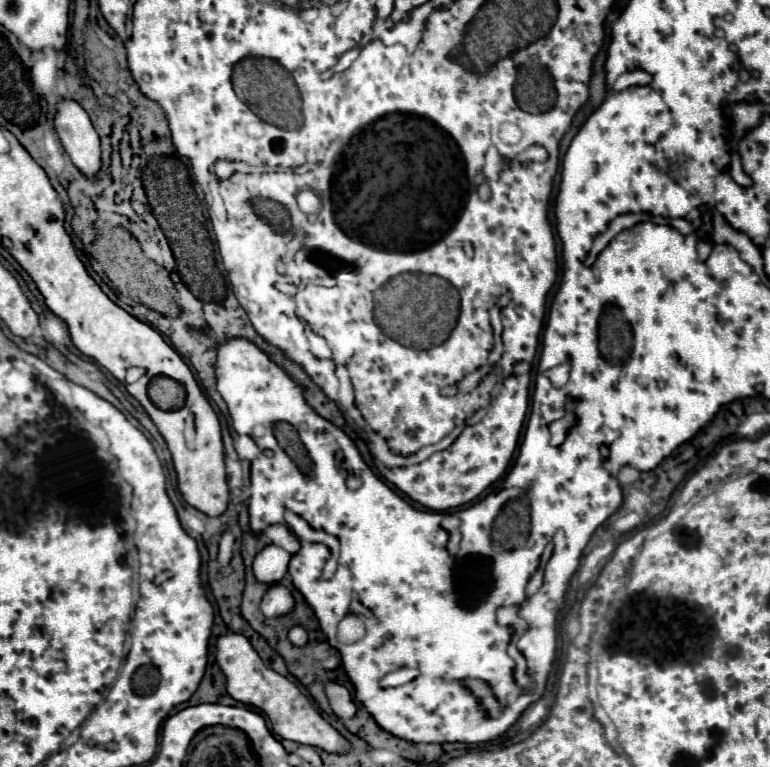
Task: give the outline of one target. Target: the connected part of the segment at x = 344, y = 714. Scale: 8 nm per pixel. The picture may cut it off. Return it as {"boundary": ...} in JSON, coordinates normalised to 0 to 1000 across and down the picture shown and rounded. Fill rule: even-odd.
{"boundary":[[[425,892],[422,897],[425,902],[425,910],[427,910],[427,918],[430,918],[430,926],[443,936],[443,939],[453,939],[461,934],[461,915],[453,905],[453,900],[443,892]]]}

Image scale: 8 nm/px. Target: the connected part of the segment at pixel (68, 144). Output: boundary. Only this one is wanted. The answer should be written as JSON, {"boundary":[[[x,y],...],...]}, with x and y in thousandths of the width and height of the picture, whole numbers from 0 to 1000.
{"boundary":[[[95,130],[77,133],[71,169],[103,224],[123,235],[131,222],[131,185],[113,146]]]}

